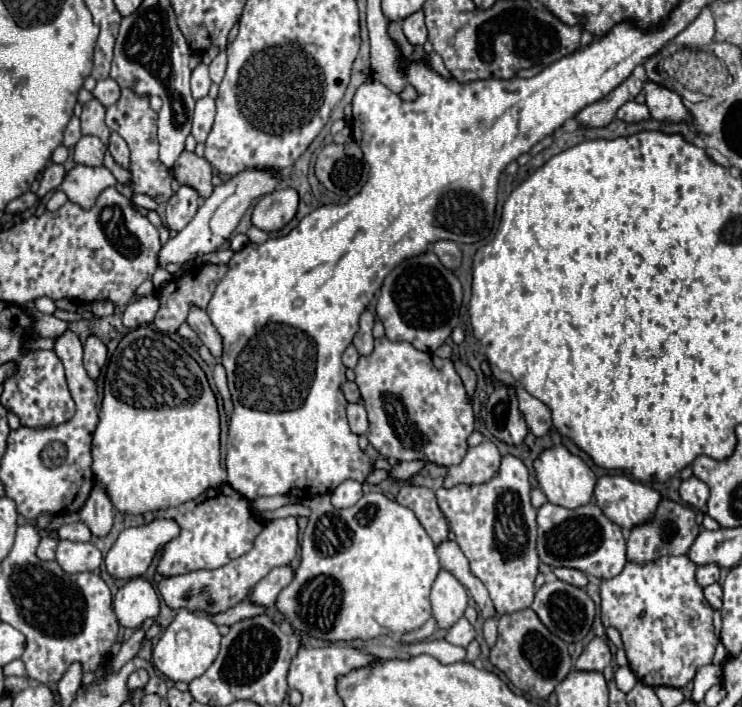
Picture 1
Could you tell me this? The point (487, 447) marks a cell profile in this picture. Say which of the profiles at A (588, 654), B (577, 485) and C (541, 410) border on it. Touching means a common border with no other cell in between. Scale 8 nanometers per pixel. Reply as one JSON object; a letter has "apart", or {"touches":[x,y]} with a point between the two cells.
{"A":"apart","B":"apart","C":"apart"}

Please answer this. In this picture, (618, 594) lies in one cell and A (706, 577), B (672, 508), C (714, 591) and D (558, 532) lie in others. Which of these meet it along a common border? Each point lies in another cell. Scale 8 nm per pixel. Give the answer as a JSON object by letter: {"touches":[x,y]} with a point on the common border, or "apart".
{"A":{"touches":[696,580]},"B":{"touches":[655,559]},"C":{"touches":[707,600]},"D":{"touches":[615,575]}}

